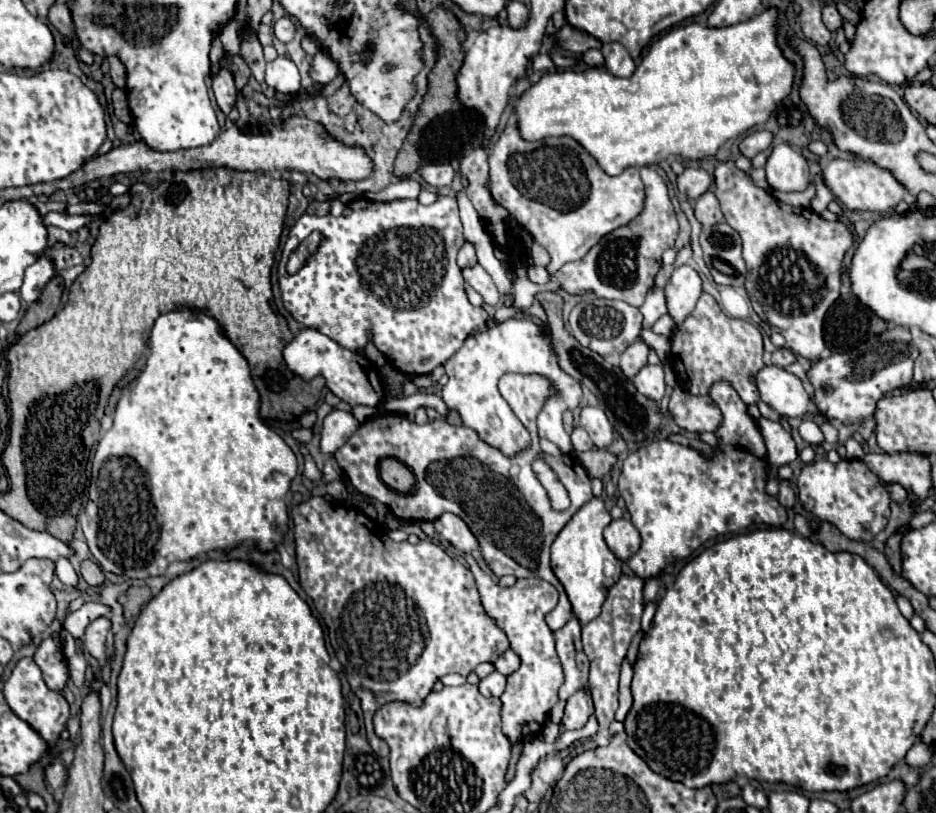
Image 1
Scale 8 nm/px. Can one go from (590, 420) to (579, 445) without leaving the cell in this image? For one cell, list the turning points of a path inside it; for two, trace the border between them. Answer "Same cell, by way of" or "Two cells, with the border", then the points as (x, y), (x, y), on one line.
Two cells, with the border (577, 424), (579, 426), (582, 426), (588, 432), (588, 435), (590, 435), (590, 437), (592, 438), (595, 447)

